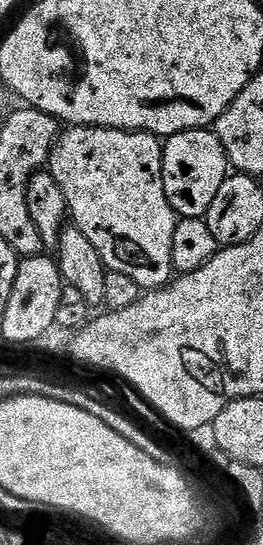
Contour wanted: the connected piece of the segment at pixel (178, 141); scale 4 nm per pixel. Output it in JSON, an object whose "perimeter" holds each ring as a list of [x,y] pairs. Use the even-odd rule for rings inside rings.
{"perimeter":[[[196,128],[175,134],[164,141],[163,190],[167,190],[167,198],[178,217],[204,218],[211,202],[215,202],[215,194],[219,194],[219,186],[223,186],[225,177],[230,175],[230,172],[229,159],[223,150],[223,142],[219,142],[216,131],[209,128]]]}

